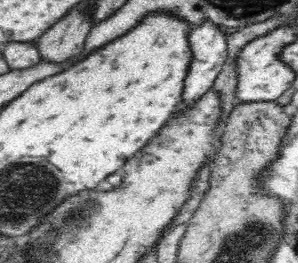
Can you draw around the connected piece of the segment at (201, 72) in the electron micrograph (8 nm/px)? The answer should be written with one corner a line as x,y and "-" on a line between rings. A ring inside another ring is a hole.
204,20
187,33
192,61
184,78
182,103
194,105
213,87
227,59
227,40
220,27

